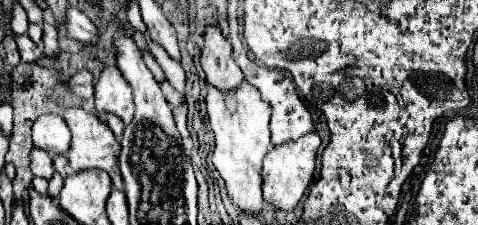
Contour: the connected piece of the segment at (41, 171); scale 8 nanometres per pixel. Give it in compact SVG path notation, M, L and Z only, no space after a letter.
M33 149L31 151L31 171L37 177L43 179L51 179L55 175L55 167L53 167L53 159L49 153L43 153L41 149Z

